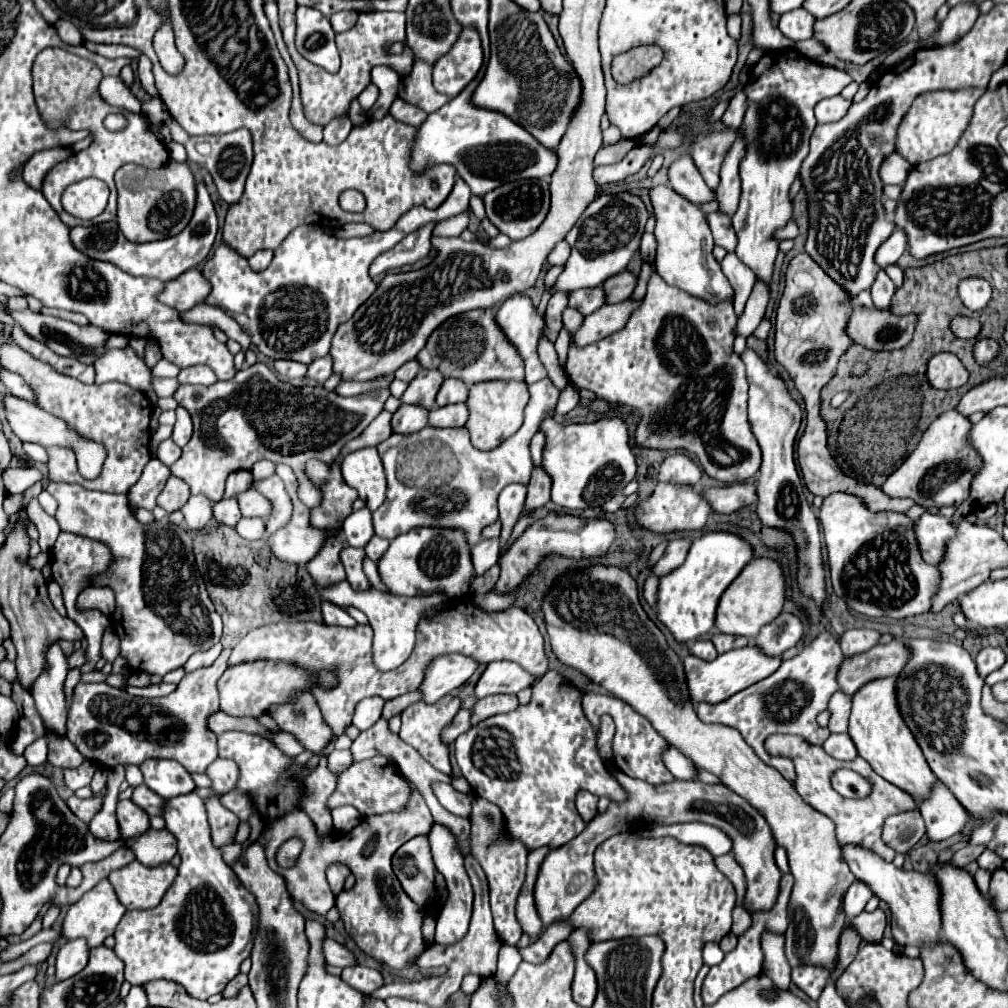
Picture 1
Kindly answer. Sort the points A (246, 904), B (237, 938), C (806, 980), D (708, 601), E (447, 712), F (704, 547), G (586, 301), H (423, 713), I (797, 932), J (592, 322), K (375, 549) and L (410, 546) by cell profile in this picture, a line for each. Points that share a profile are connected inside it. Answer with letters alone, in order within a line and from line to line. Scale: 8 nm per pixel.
A B
C
D F
E H
G
I
J
K
L

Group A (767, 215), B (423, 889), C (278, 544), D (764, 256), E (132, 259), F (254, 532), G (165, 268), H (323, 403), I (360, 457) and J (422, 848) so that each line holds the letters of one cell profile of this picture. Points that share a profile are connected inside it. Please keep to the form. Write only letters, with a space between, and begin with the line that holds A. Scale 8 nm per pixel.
A D
B J
C
E G
F
H
I

